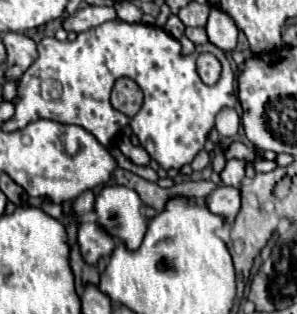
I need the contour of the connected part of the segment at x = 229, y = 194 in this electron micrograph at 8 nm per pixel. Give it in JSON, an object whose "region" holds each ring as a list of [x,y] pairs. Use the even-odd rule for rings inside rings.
{"region":[[[218,186],[208,198],[206,198],[206,206],[212,214],[222,216],[226,224],[232,224],[238,210],[240,210],[240,192],[238,188],[230,188],[230,186]]]}

